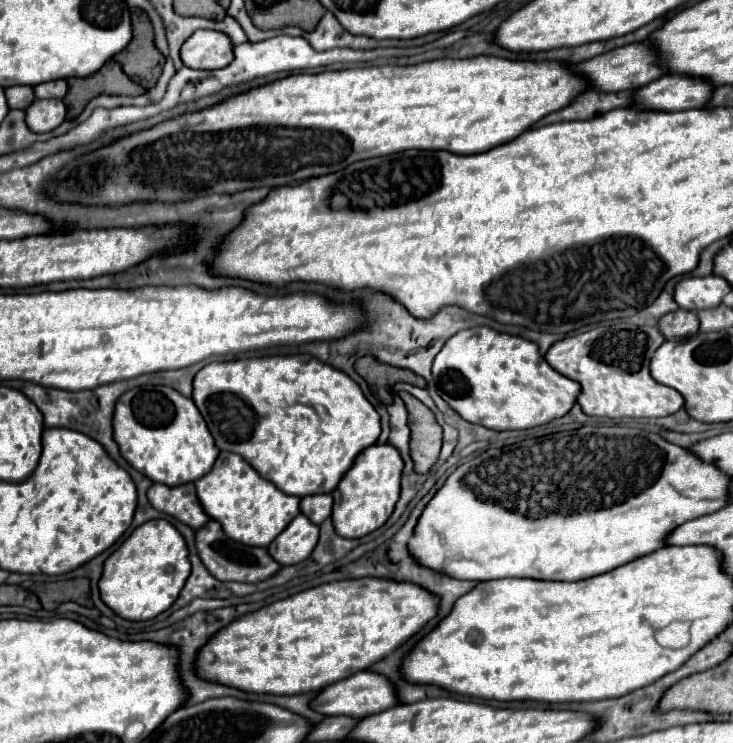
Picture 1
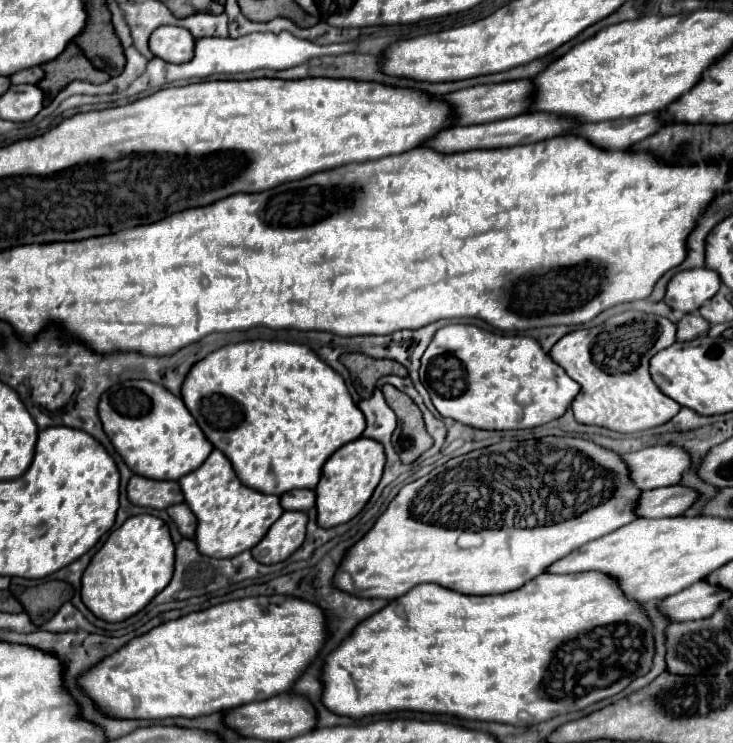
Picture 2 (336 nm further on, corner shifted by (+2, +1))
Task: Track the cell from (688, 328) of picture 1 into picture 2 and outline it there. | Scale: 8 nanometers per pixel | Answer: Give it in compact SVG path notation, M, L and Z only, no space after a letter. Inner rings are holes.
M685 314L677 324L677 340L687 342L709 330L709 322L699 314Z

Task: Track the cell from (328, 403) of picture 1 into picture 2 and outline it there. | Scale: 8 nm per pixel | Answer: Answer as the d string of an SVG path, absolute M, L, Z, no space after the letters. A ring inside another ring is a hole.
M245 340L221 346L189 370L181 398L209 442L229 458L241 482L263 494L281 496L295 488L317 486L327 458L365 430L365 416L355 406L343 378L305 344Z

